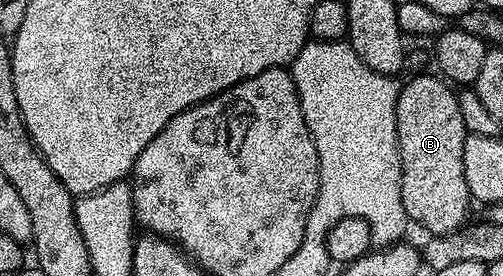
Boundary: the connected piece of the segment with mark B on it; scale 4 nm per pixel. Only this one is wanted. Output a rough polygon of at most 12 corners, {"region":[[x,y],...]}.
{"region":[[413,76],[398,95],[402,207],[426,234],[465,228],[456,93]]}

